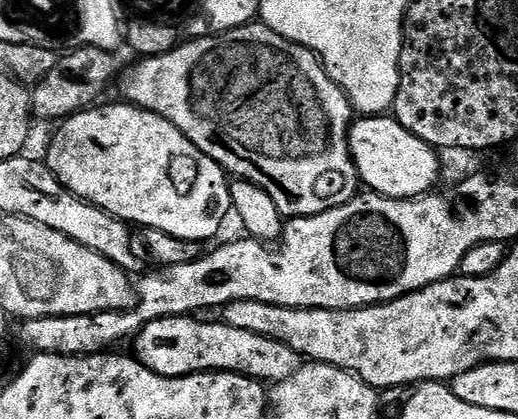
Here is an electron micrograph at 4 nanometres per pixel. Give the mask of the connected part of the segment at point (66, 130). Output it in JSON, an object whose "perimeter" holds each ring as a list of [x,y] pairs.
{"perimeter":[[[130,103],[118,104],[107,105],[104,109],[99,109],[100,107],[88,107],[78,113],[72,113],[70,117],[66,118],[58,126],[60,129],[56,131],[55,138],[52,139],[51,146],[47,149],[47,157],[45,156],[45,164],[51,168],[55,178],[69,192],[77,195],[81,200],[88,201],[89,204],[96,205],[107,213],[112,213],[114,217],[119,217],[132,226],[138,227],[138,225],[143,225],[142,228],[144,230],[156,229],[157,231],[165,231],[182,241],[206,243],[210,237],[217,236],[219,228],[223,225],[223,220],[227,217],[227,213],[229,217],[229,214],[232,212],[231,186],[228,174],[224,173],[223,168],[216,161],[209,159],[209,155],[205,155],[193,142],[185,139],[185,135],[181,135],[181,131],[177,131],[177,127],[173,127],[173,123],[169,123],[169,119],[161,119],[161,115],[150,113],[147,109],[139,109]]]}

